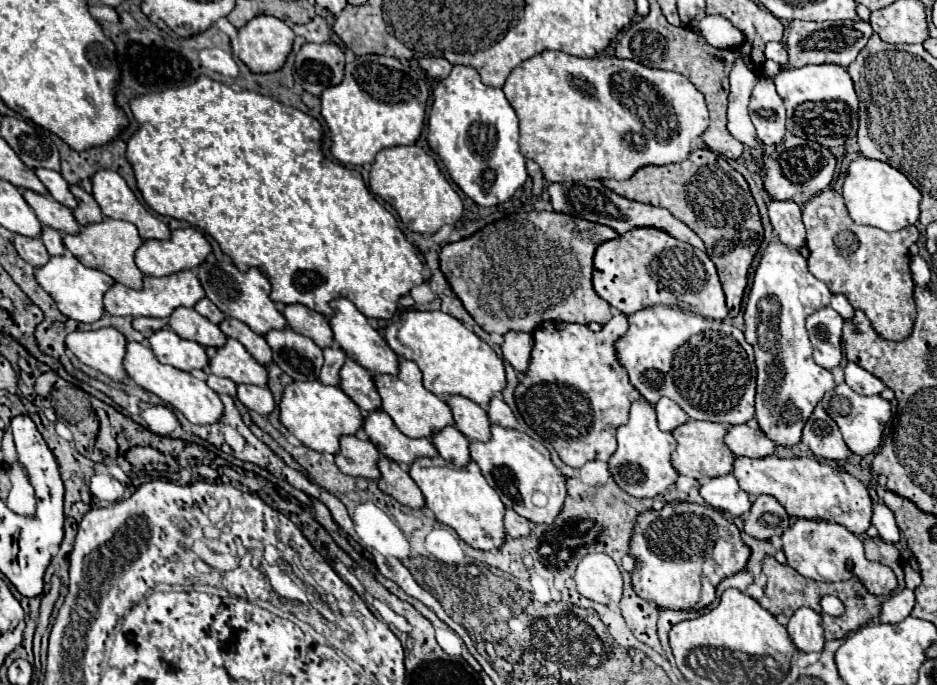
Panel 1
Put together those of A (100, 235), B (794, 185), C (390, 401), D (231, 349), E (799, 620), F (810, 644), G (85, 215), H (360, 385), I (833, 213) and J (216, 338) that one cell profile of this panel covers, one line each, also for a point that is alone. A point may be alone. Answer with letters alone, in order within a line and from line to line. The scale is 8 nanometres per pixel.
A
B
C
D
E F
G
H
I
J

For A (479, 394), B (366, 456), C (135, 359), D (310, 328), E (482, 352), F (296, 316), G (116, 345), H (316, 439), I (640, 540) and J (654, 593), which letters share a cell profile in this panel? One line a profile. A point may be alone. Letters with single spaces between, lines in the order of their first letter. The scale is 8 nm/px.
A E
B
C
D F
G
H
I J

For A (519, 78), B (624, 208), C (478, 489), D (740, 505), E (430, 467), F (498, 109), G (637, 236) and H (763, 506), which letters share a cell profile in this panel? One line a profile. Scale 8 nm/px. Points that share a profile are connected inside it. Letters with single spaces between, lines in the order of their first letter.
A
B
C E
D
F
G
H

